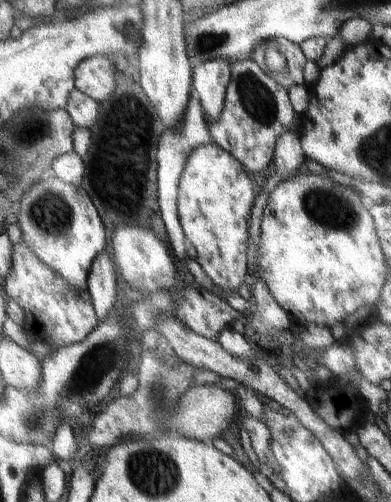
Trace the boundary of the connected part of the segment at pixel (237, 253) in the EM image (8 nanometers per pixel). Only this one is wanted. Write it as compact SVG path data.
M213 142L192 150L178 188L178 224L198 253L198 267L216 287L234 294L246 283L250 270L249 224L258 195L254 190L243 166Z

